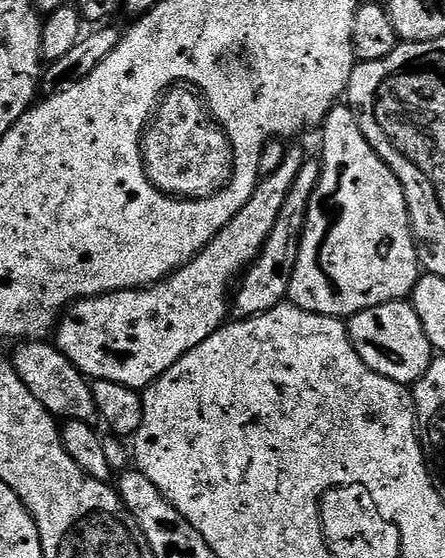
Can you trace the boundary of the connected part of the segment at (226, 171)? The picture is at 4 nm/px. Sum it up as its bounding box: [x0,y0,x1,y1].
[142,93,233,197]

